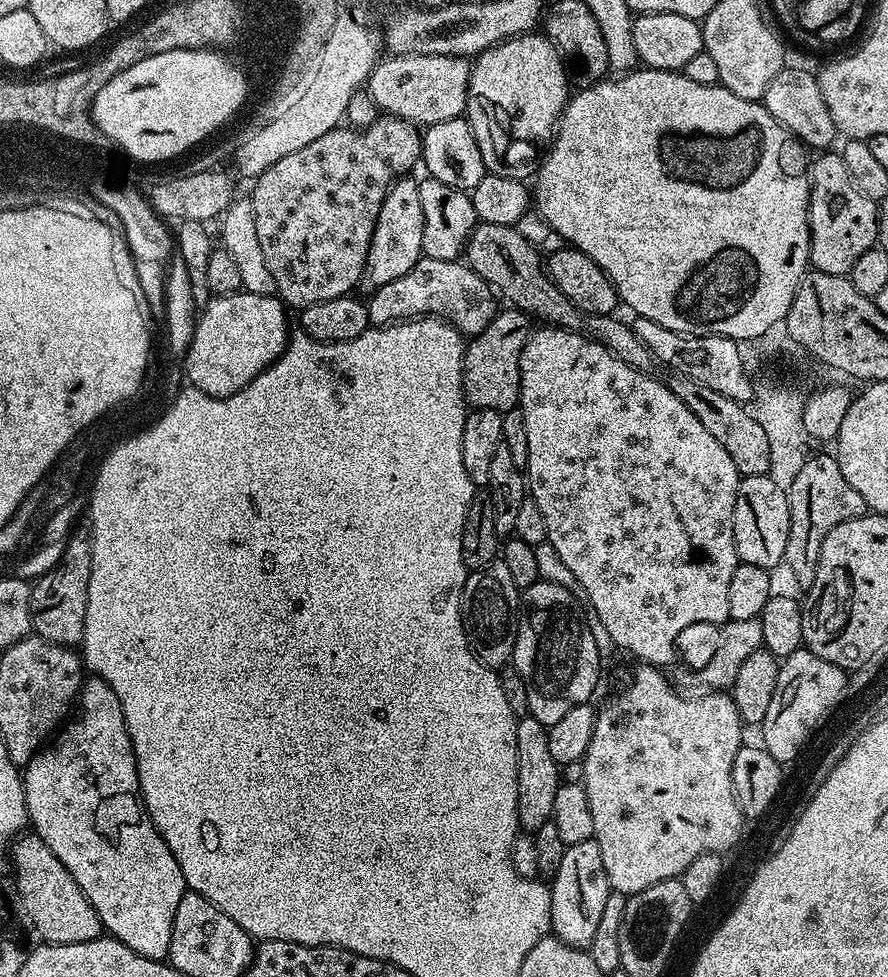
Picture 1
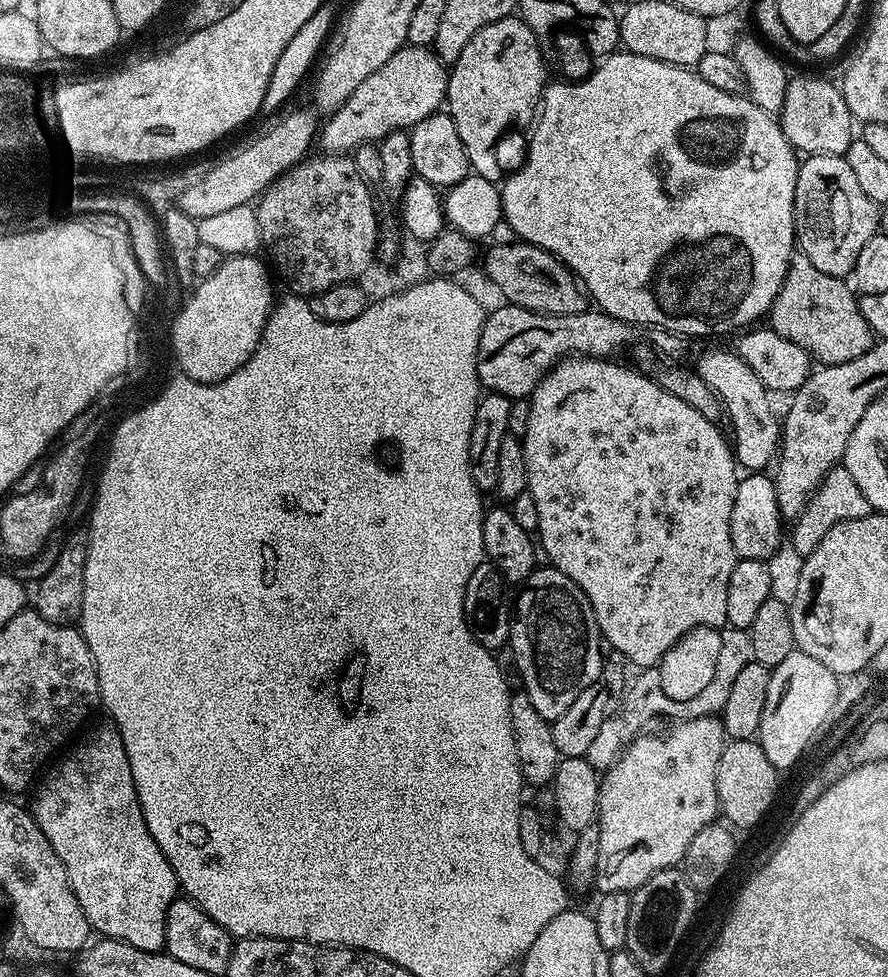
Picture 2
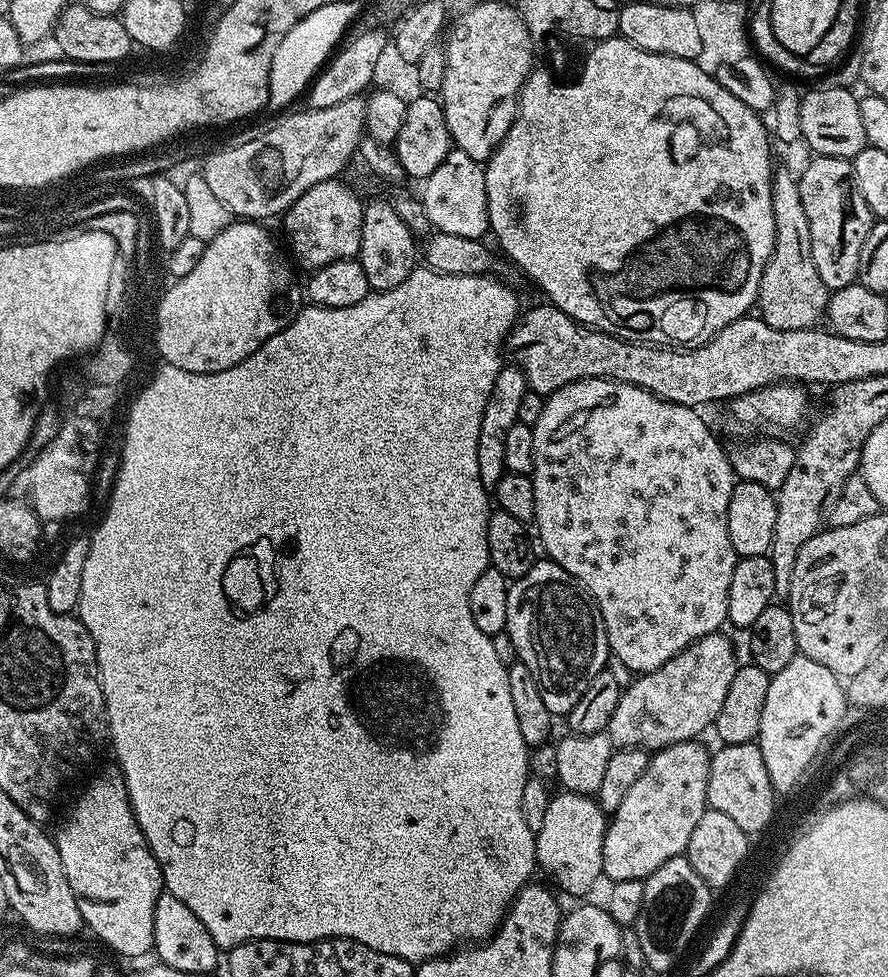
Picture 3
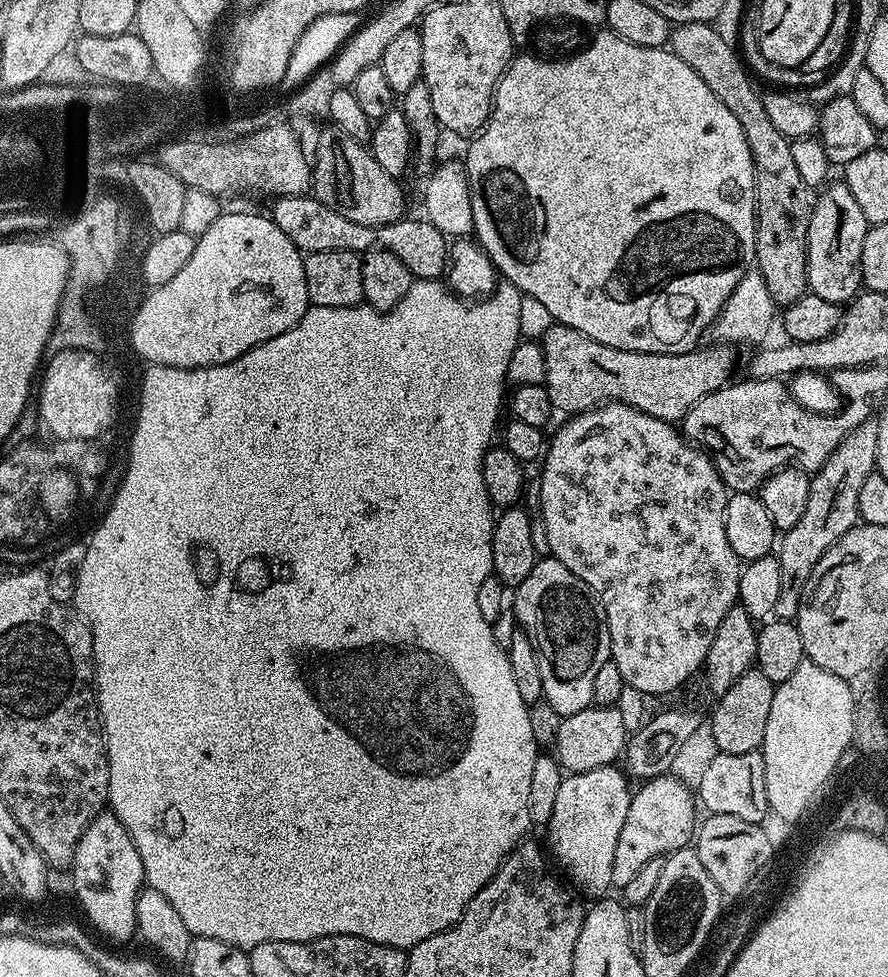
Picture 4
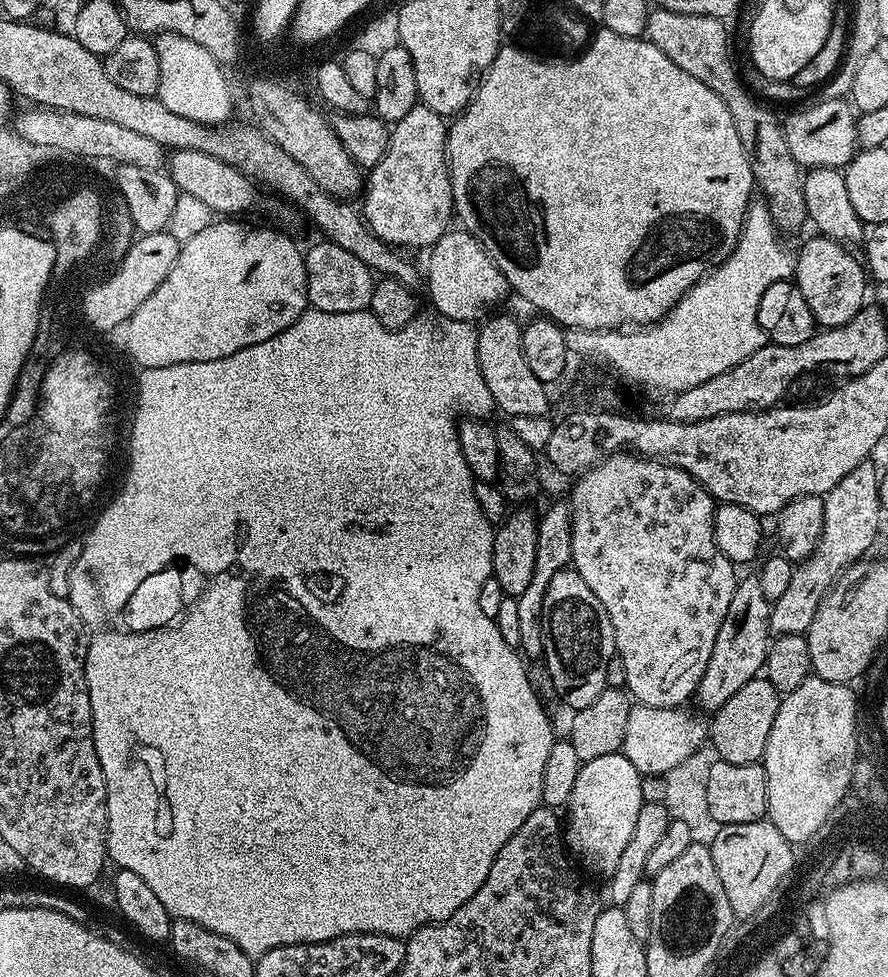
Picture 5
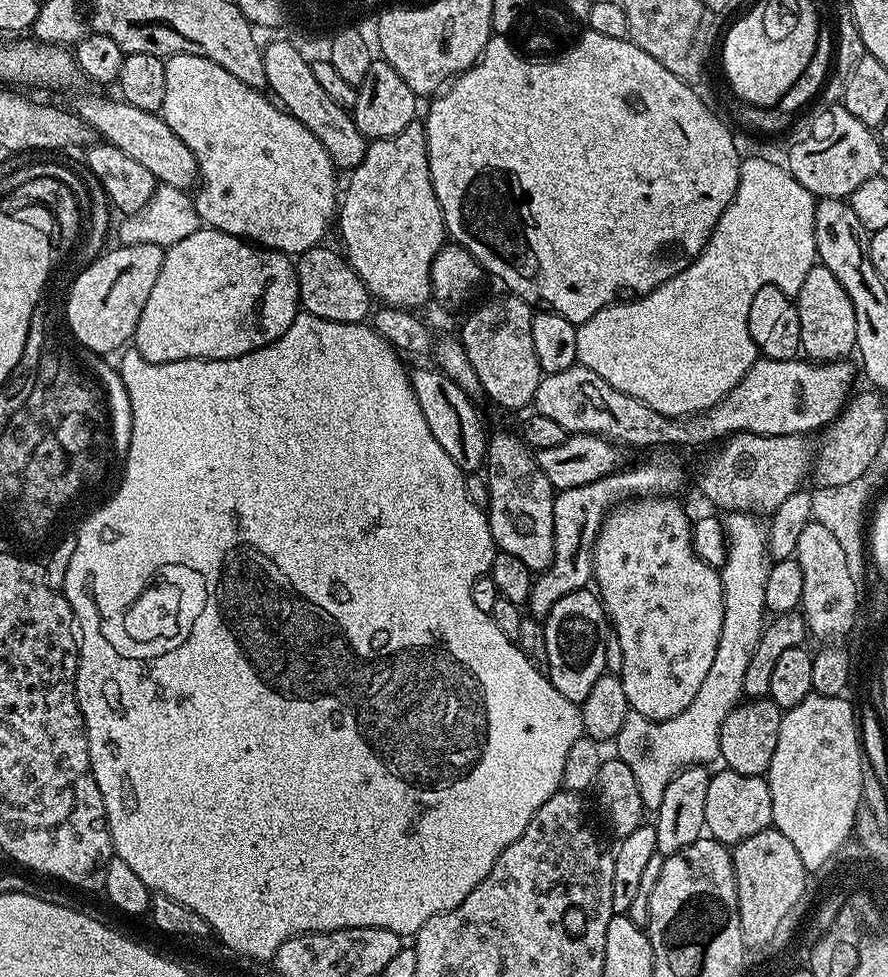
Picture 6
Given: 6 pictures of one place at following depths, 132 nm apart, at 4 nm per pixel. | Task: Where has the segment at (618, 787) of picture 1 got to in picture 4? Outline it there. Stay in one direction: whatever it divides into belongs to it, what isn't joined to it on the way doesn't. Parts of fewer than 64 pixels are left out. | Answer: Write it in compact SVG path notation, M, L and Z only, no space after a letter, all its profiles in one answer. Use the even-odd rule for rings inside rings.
M672 774L645 779L640 789L631 793L631 802L622 826L621 836L614 853L613 885L622 886L630 882L633 872L637 872L650 858L667 856L679 848L689 847L698 824L698 804L689 785Z

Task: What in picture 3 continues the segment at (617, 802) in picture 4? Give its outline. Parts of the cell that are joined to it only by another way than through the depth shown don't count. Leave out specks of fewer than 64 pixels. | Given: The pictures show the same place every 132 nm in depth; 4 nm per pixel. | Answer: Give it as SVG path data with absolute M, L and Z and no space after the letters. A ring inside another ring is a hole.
M567 790L558 794L549 799L542 830L536 833L537 867L555 882L550 881L559 891L580 896L603 875L602 848L608 818L593 797Z

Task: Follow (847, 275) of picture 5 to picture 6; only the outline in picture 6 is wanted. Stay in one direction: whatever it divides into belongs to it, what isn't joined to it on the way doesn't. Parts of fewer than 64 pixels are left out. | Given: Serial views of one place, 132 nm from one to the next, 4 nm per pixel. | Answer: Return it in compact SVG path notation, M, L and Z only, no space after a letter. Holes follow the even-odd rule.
M817 263L806 274L806 282L802 282L802 290L794 298L798 310L798 322L800 323L800 352L813 362L827 362L830 360L842 360L853 355L856 346L858 326L854 322L854 302L850 302L850 294L842 290L842 282L826 270L826 266Z

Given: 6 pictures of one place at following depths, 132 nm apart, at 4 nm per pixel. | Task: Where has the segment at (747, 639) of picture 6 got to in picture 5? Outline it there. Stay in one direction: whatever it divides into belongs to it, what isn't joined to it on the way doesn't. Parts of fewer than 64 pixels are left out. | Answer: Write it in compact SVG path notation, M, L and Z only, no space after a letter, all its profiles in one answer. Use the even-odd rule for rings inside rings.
M633 703L630 718L626 718L626 738L622 753L644 778L663 777L680 763L686 762L695 751L706 744L710 728L703 715L687 712L687 707L655 708Z

